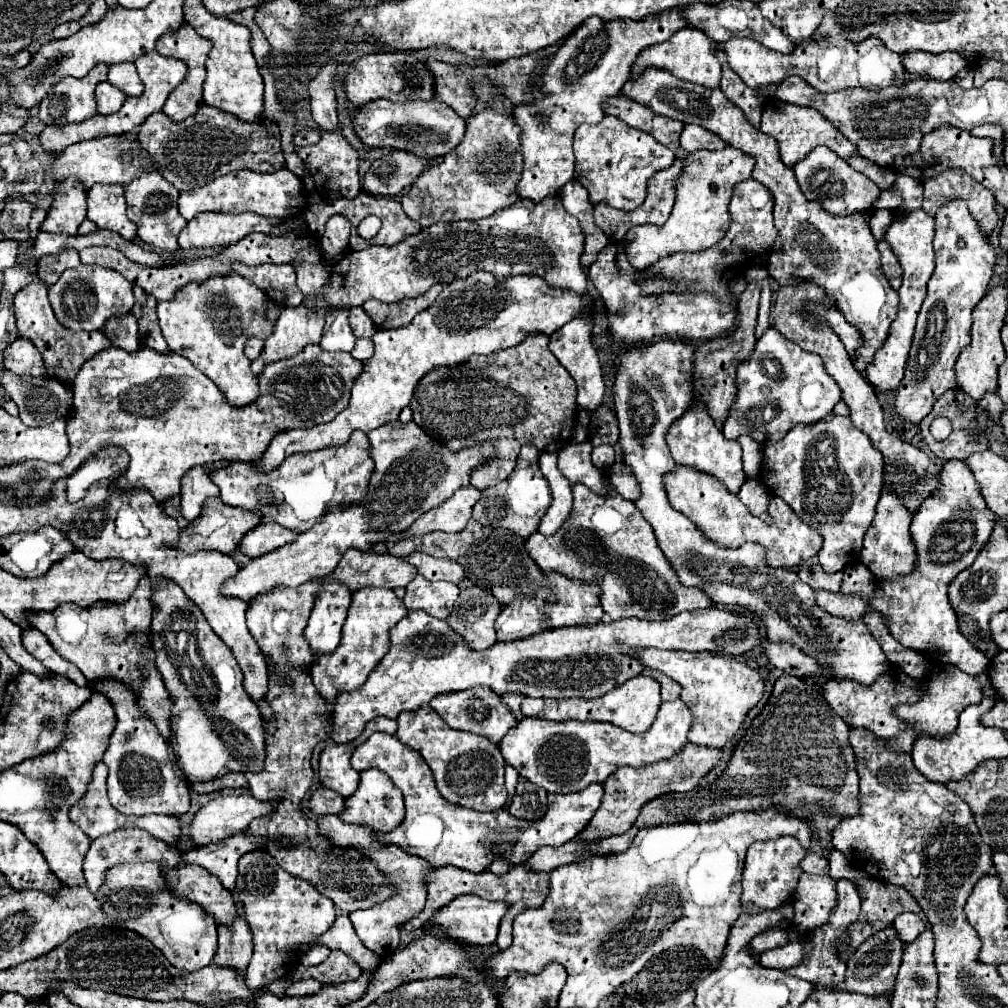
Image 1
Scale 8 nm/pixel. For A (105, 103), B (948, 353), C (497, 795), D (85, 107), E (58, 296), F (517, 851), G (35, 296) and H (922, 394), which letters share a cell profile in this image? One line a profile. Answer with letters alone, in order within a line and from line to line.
A
B H
C
D
E
F
G

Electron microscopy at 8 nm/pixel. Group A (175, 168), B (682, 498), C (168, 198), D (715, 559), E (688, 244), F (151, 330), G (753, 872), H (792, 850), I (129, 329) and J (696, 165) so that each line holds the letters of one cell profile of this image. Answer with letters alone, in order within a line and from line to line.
A
B
C
D
E J
F
G H
I

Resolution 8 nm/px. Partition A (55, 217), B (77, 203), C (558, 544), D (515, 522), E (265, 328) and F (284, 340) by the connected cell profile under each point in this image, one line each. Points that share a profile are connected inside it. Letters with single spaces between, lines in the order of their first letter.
A B
C
D
E
F

